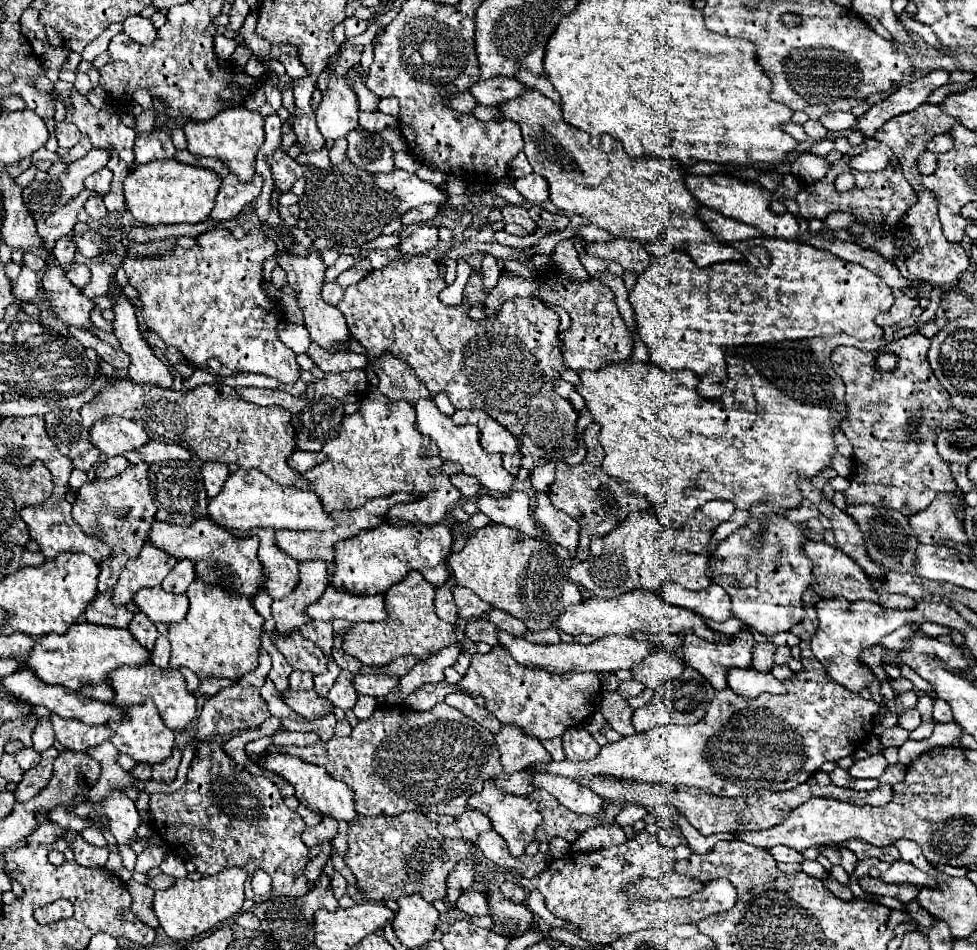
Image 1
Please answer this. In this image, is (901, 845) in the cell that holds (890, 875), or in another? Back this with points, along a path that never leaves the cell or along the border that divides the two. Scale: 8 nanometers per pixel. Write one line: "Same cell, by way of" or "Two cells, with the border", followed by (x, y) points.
Two cells, with the border (900, 859), (903, 859), (905, 862), (910, 862), (911, 864), (913, 864), (913, 866), (919, 867), (923, 872), (930, 874), (932, 877), (936, 877)

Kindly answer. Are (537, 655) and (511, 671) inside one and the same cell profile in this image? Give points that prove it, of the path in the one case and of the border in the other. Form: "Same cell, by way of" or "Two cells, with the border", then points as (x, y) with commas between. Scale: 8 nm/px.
Two cells, with the border (498, 645), (505, 648), (523, 666), (542, 668), (547, 672), (555, 674), (569, 672), (600, 673)

